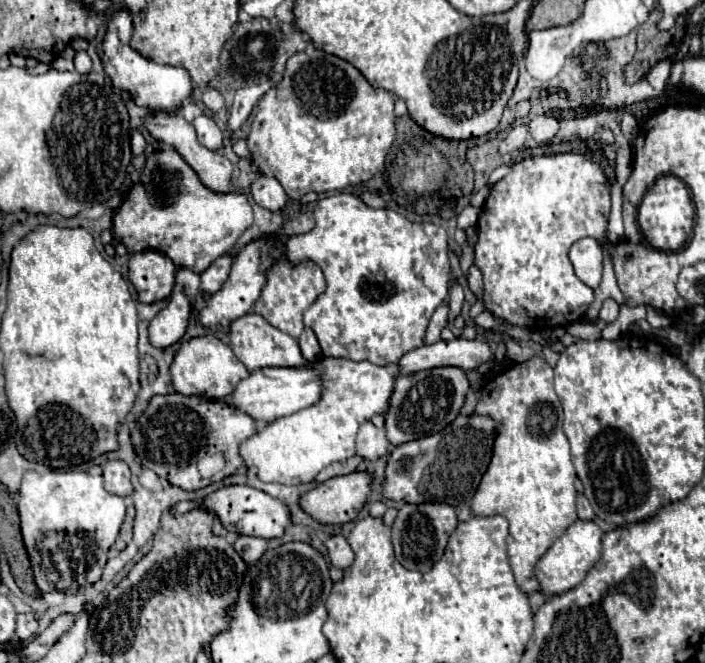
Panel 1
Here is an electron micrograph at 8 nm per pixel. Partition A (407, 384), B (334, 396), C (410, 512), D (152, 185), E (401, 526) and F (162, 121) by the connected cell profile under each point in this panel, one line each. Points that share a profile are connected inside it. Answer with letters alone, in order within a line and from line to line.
A
B
C E
D
F

